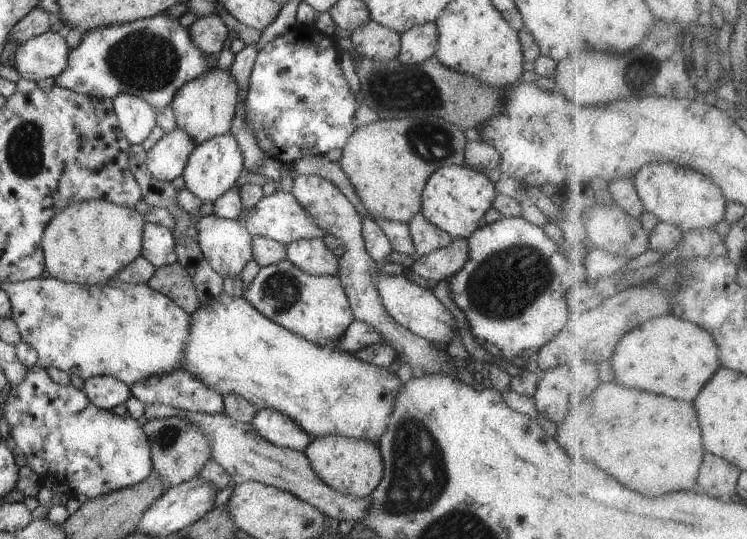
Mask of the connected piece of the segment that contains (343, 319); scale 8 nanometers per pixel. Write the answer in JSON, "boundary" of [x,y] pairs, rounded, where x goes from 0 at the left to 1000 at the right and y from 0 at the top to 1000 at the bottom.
{"boundary":[[[383,482],[349,495],[348,505],[329,538],[327,555],[332,557],[332,562],[337,564],[337,570],[355,590],[428,644],[450,644],[463,612],[475,597],[459,529],[450,510],[419,512]]]}

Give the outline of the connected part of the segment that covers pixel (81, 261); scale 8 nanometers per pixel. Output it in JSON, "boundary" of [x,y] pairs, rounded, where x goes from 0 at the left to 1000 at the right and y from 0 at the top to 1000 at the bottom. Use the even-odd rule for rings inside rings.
{"boundary":[[[142,371],[92,380],[62,419],[55,460],[60,501],[67,514],[104,529],[141,529],[158,505],[186,479],[191,460],[195,408],[181,388]]]}

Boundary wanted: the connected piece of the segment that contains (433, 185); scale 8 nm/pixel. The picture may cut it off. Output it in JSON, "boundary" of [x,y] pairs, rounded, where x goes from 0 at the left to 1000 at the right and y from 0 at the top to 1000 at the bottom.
{"boundary":[[[614,301],[581,319],[566,354],[564,397],[605,443],[627,443],[645,419],[648,401],[659,384],[665,356],[651,323]]]}

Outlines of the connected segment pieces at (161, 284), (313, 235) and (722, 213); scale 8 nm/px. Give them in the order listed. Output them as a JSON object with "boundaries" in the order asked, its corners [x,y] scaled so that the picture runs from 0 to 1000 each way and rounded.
{"boundaries":[[[[238,488],[212,497],[197,525],[199,534],[214,542],[234,568],[257,584],[268,571],[262,534],[252,505]]],[[[367,356],[355,362],[332,395],[324,412],[332,432],[340,440],[359,442],[383,456],[400,443],[431,443],[436,434],[407,391],[396,367],[386,356]]],[[[874,302],[865,308],[851,327],[850,338],[865,388],[878,397],[885,410],[909,417],[917,434],[925,429],[948,425],[949,421],[954,423],[972,406],[976,373],[969,353],[952,328],[930,314],[901,302]]]]}

